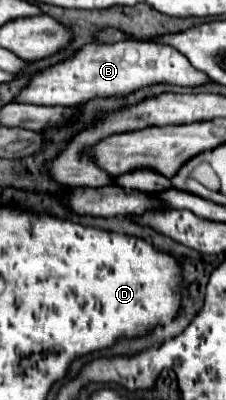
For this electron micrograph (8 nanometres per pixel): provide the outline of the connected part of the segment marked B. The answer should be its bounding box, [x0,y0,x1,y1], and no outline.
[16,40,210,106]

